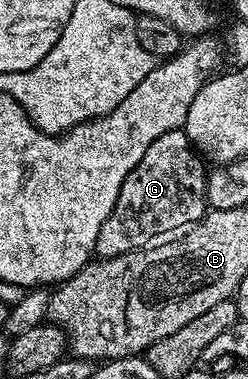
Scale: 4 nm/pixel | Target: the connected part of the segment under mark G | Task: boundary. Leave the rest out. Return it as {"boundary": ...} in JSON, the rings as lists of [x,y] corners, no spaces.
{"boundary":[[[178,130],[159,134],[159,138],[147,146],[147,154],[139,158],[139,166],[127,174],[119,190],[119,198],[115,198],[111,214],[107,214],[107,222],[99,226],[96,255],[104,258],[135,252],[202,220],[207,211],[207,168],[204,166],[202,157],[195,154],[186,132]]]}

